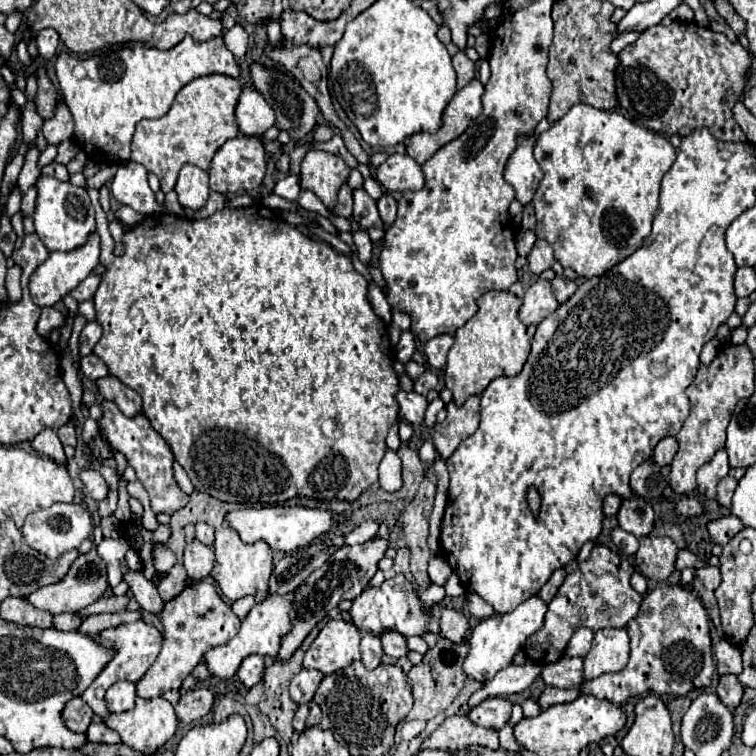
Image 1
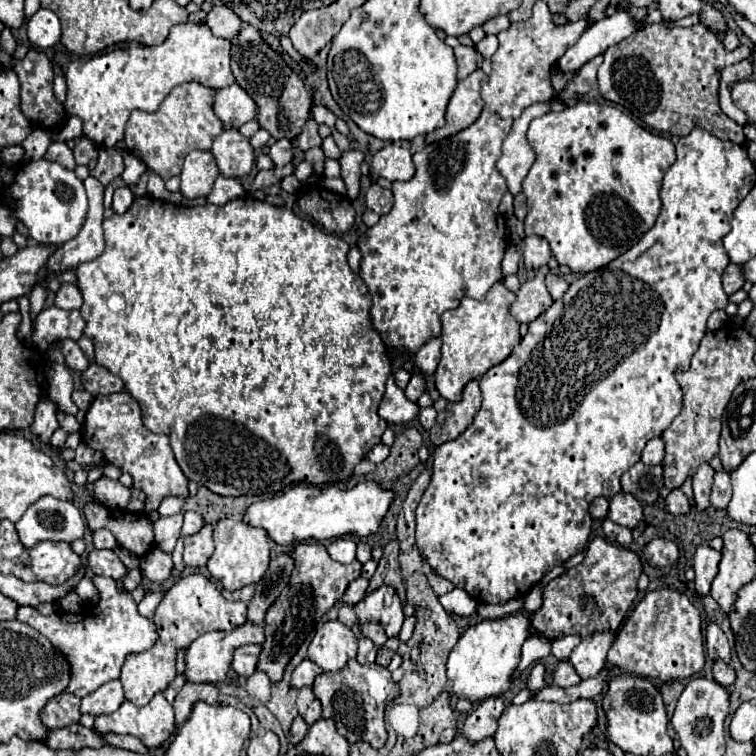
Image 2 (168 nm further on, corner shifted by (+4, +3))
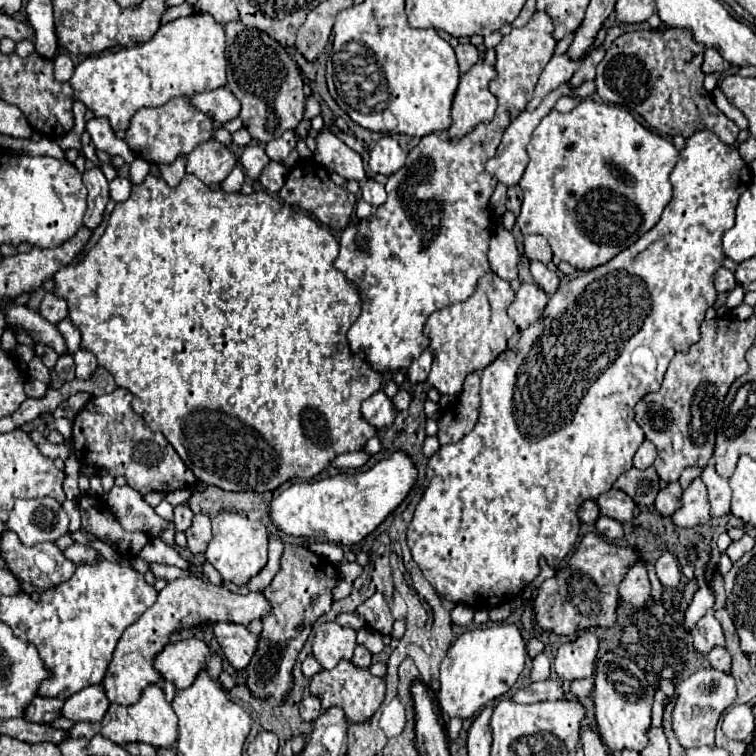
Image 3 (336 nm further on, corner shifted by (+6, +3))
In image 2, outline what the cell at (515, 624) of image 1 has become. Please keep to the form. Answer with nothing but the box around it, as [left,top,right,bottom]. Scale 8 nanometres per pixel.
[447,614,529,704]

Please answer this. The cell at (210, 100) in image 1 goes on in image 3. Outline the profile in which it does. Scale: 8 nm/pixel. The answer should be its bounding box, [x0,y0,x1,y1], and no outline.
[125,96,213,164]

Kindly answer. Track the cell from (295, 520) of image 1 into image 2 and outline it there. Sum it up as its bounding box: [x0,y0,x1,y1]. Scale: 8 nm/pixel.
[245,480,395,544]

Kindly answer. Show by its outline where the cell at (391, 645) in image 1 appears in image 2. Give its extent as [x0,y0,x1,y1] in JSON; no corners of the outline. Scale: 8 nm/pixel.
[359,622,387,646]

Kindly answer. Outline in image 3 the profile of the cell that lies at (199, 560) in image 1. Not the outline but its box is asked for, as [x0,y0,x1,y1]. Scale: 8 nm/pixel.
[185,514,213,554]

